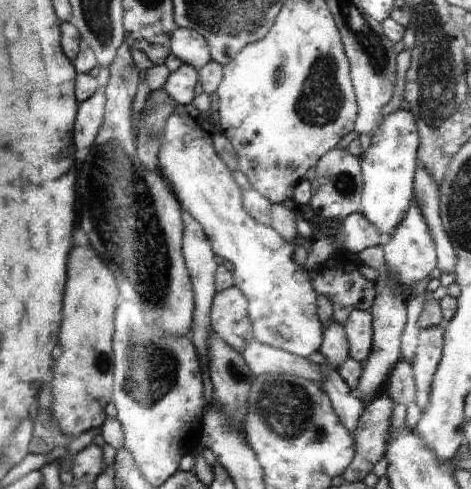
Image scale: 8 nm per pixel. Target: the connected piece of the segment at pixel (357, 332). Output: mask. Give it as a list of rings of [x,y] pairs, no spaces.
[[[361,309],[354,310],[344,324],[348,340],[349,356],[357,362],[365,363],[372,354],[371,350],[371,315]]]

